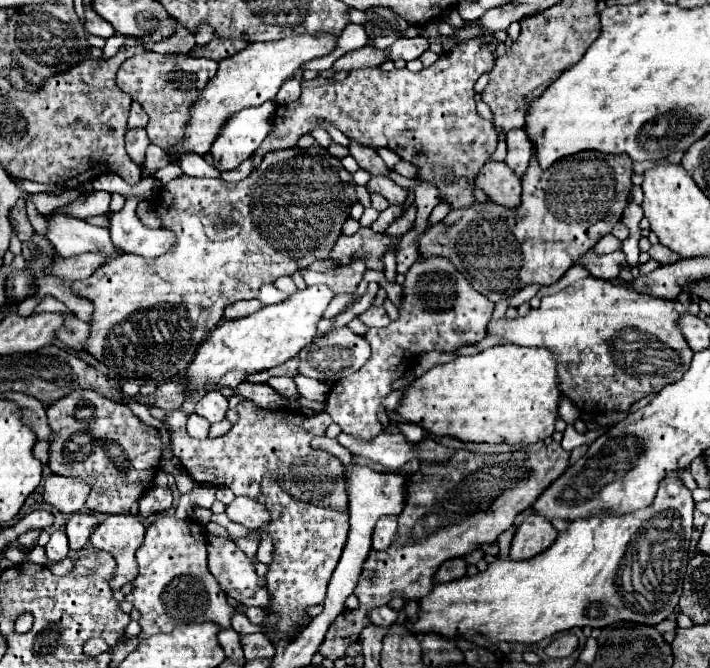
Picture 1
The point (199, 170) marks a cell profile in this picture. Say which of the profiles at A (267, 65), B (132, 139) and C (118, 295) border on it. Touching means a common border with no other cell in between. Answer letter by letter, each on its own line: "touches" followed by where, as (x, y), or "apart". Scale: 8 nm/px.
A: touches (190, 152)
B: apart
C: touches (201, 177)

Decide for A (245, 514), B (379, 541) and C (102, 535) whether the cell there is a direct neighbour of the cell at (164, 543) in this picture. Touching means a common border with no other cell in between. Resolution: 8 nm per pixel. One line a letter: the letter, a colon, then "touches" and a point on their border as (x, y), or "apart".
A: apart
B: apart
C: touches (135, 555)

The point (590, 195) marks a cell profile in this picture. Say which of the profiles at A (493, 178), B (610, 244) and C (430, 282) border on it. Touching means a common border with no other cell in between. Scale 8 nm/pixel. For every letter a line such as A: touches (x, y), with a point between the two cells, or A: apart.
A: touches (506, 205)
B: touches (599, 239)
C: touches (462, 274)

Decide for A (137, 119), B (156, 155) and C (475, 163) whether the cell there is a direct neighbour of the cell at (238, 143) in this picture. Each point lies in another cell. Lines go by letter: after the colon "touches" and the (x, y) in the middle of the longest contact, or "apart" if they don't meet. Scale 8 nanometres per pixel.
A: apart
B: apart
C: touches (269, 131)

